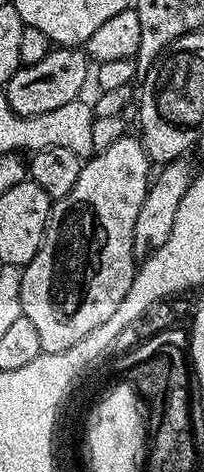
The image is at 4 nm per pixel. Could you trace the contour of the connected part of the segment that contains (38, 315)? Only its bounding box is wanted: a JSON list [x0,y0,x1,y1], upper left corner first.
[21,135,151,355]

